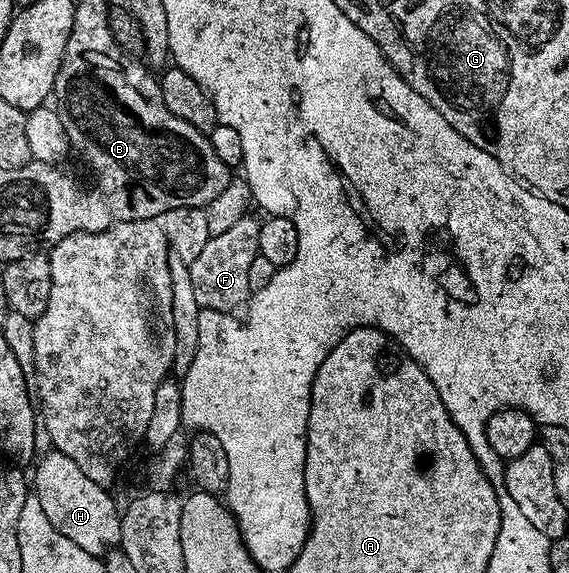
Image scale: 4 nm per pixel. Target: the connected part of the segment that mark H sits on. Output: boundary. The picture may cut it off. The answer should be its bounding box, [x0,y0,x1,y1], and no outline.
[33,451,121,555]

